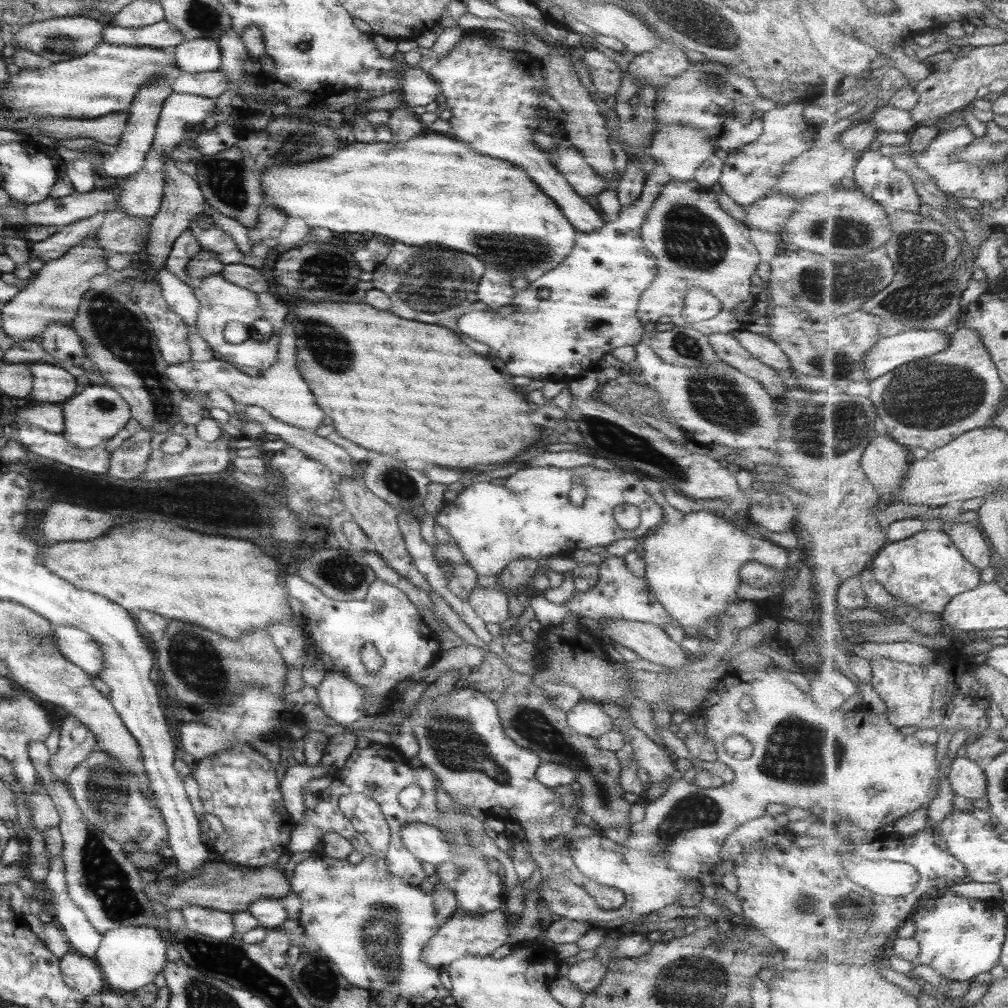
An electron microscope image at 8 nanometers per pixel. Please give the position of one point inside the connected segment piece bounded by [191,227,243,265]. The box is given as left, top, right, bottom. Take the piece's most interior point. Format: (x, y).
(219, 243)

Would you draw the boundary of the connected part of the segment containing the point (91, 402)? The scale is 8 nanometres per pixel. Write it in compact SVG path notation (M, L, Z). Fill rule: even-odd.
M85 388L82 393L69 398L71 402L61 403L63 412L63 438L79 450L93 448L113 438L129 420L129 408L118 395L109 388Z

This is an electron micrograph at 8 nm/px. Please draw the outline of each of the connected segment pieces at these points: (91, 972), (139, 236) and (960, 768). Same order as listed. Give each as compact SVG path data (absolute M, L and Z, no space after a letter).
M68 953L58 960L58 968L62 981L84 997L103 988L104 978L92 958Z
M113 209L103 212L103 221L93 234L98 247L101 247L106 256L113 254L141 254L146 246L146 234L148 234L149 219L138 219L129 215L121 209Z
M966 755L956 757L952 763L949 782L953 792L967 799L986 799L988 796L988 778L981 762Z

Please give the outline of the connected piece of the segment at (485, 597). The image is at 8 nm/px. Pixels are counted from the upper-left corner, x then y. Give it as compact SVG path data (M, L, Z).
M479 587L469 592L466 601L483 623L499 625L509 618L507 595L499 589Z

